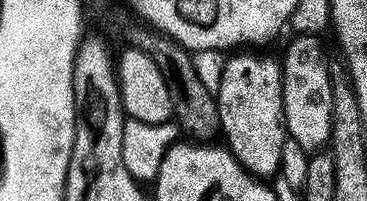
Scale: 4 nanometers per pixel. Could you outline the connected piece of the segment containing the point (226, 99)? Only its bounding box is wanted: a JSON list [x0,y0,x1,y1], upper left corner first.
[215,50,289,178]

